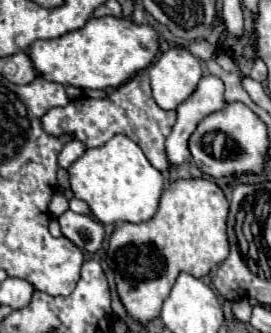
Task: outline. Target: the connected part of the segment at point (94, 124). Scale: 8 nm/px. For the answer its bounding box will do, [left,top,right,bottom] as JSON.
[42,72,176,176]

